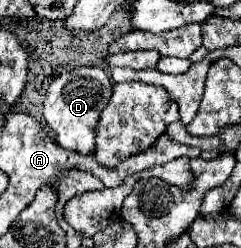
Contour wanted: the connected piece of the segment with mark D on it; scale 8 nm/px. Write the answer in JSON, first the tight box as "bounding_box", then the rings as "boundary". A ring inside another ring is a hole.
{"bounding_box":[43,66,113,154],"boundary":[[[93,66],[93,68],[75,68],[71,72],[65,72],[61,76],[57,76],[49,90],[47,90],[47,98],[43,104],[43,116],[49,124],[49,128],[55,132],[55,140],[61,148],[77,152],[77,154],[91,154],[93,152],[93,142],[95,142],[95,134],[93,134],[93,126],[99,120],[101,110],[109,104],[113,86],[109,76]]]}

